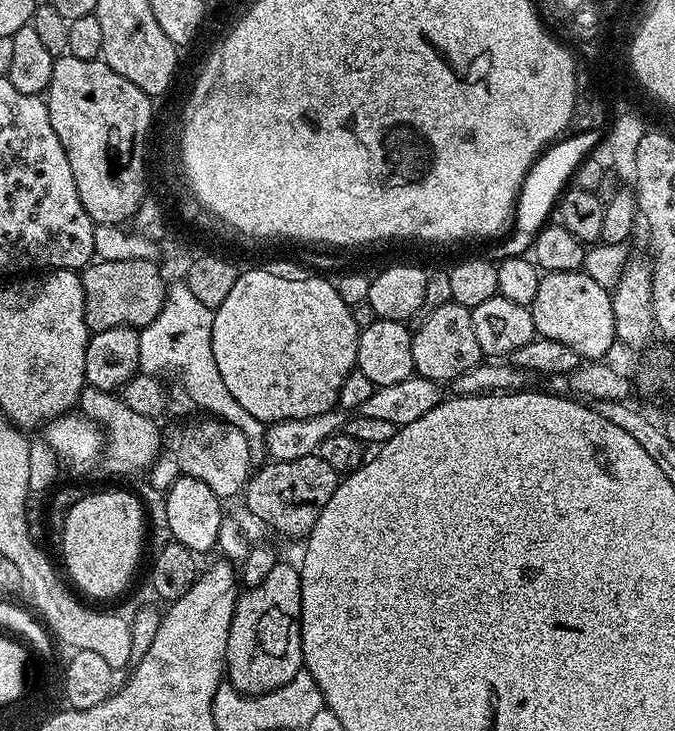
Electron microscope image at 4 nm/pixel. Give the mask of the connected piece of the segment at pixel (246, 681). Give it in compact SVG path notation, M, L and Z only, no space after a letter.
M277 562L258 586L239 593L228 635L226 680L246 696L261 696L286 686L304 668L300 645L300 569L295 563Z

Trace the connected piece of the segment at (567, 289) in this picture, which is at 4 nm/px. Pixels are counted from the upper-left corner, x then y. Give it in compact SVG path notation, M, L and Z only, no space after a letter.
M584 271L578 272L544 272L538 282L538 294L534 294L531 304L534 326L540 336L550 338L554 342L562 342L562 346L570 346L570 350L577 352L585 361L604 360L612 344L617 343L615 332L614 306L612 292L603 288L594 278L590 278Z

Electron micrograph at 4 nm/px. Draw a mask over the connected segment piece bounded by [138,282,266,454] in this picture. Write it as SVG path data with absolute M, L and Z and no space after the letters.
M186 282L169 283L158 318L154 318L154 322L150 322L145 328L139 329L138 354L143 371L149 374L160 374L163 368L174 368L180 374L189 398L198 407L205 408L208 411L205 413L222 418L230 426L237 427L249 440L251 451L256 454L263 453L265 421L254 418L250 410L245 410L234 398L234 394L226 390L226 382L222 382L222 374L218 374L212 349L213 315L213 309L202 306L202 302L194 298Z

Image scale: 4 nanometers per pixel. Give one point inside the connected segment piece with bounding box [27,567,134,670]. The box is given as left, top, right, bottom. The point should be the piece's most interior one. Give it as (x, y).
(110, 636)

